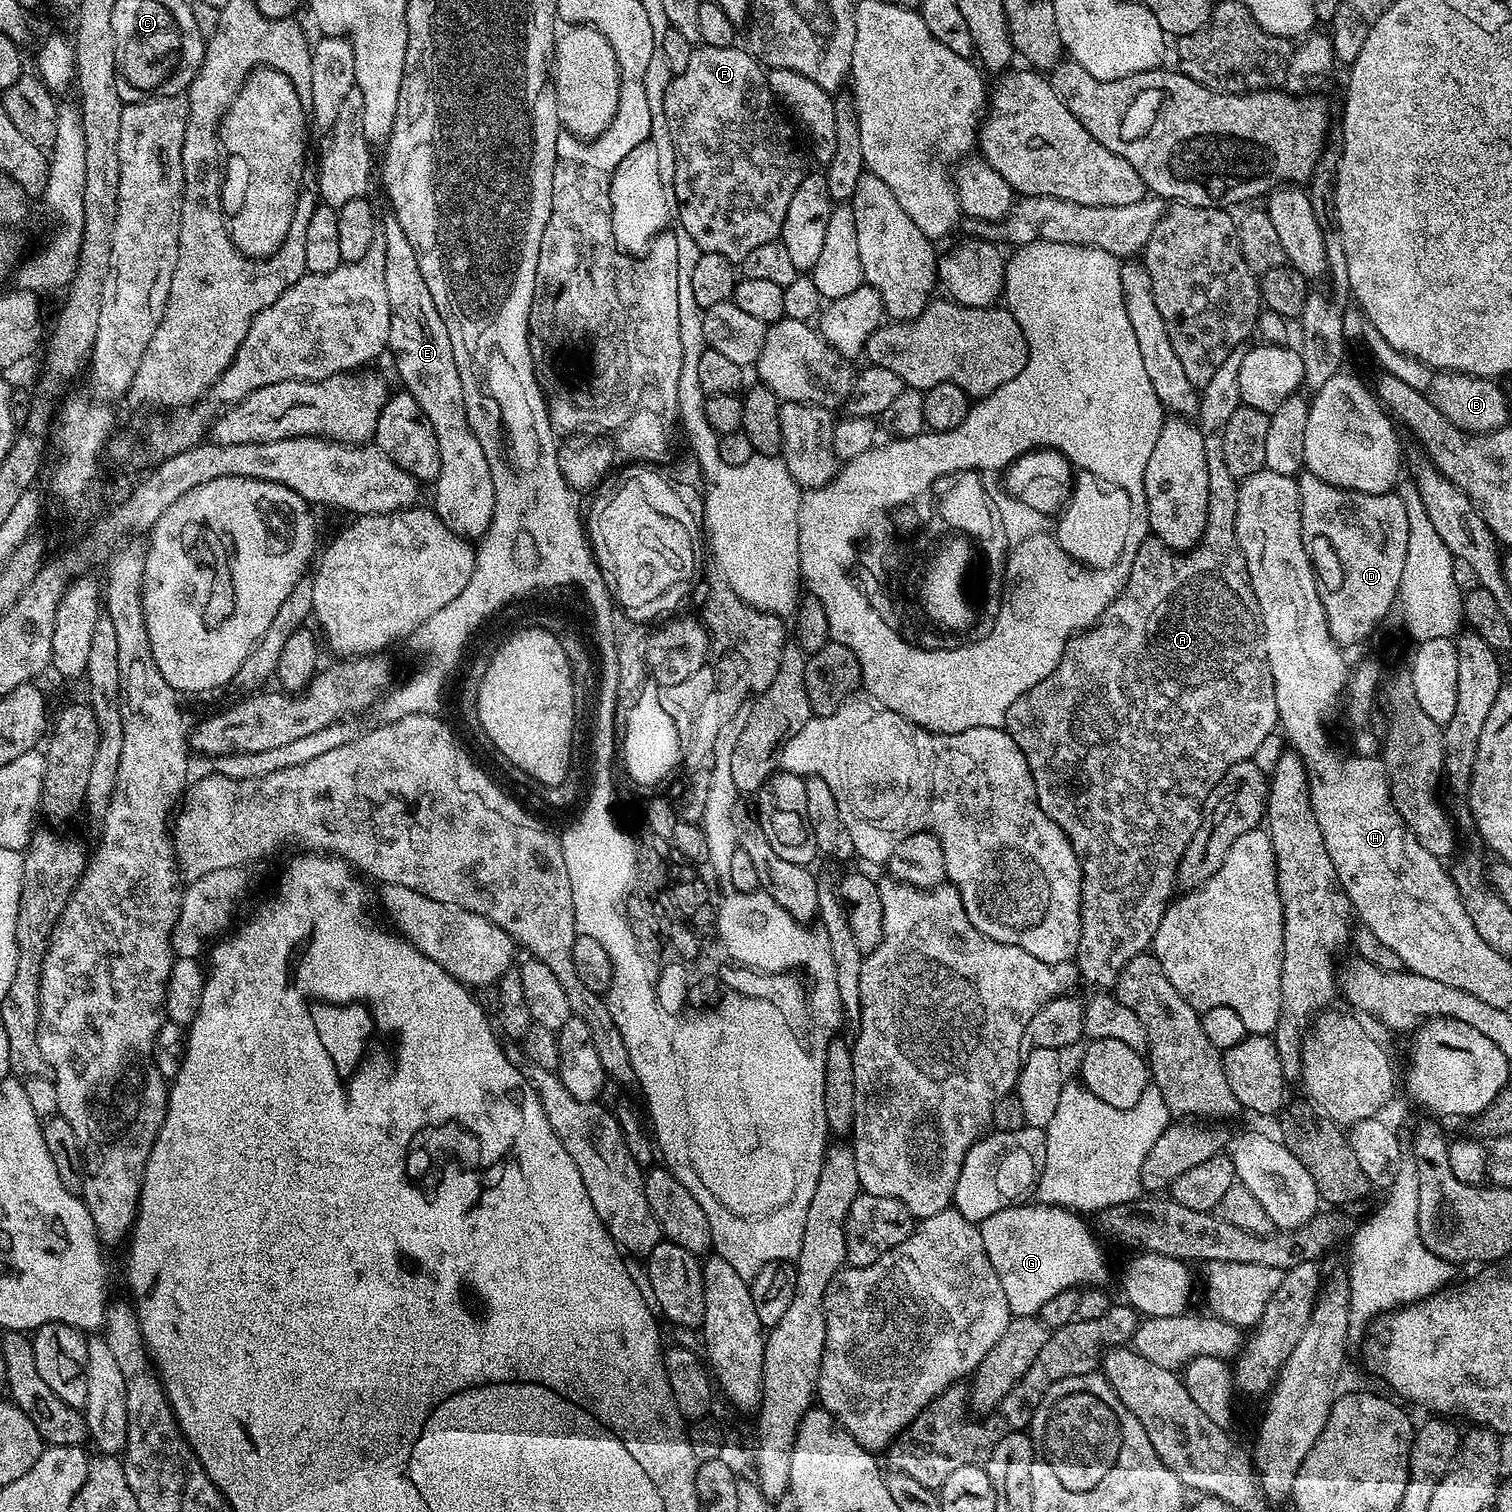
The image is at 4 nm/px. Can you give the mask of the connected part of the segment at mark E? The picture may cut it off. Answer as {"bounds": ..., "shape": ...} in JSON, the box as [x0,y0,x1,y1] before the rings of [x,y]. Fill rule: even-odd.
{"bounds":[382,214,496,542],"shape":[[[388,214],[385,220],[383,217],[382,231],[386,238],[386,294],[390,298],[388,348],[396,359],[396,372],[404,383],[401,384],[403,391],[410,393],[414,402],[422,406],[422,414],[430,418],[430,426],[434,426],[434,438],[438,438],[440,473],[434,482],[434,511],[437,518],[454,534],[476,542],[488,531],[496,505],[494,478],[490,478],[490,462],[486,462],[486,454],[482,451],[474,430],[468,425],[462,378],[458,378],[458,366],[454,362],[450,334],[446,334],[446,322],[442,322],[442,314],[438,314],[438,306],[434,306],[434,298],[430,298],[430,289],[426,287],[426,278],[422,278],[422,270],[418,270],[414,246],[410,246],[410,238],[406,238],[406,230],[402,230],[395,214]]]}

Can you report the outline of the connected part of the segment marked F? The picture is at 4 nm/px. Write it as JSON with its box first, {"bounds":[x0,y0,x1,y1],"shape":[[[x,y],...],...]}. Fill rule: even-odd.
{"bounds":[664,44,806,262],"shape":[[[709,44],[693,47],[690,63],[686,65],[686,70],[682,70],[682,74],[672,76],[668,81],[668,89],[664,91],[664,113],[668,123],[668,133],[672,139],[674,166],[676,167],[674,170],[674,194],[682,226],[686,230],[686,234],[690,234],[690,238],[694,238],[694,242],[701,252],[722,254],[733,262],[744,260],[746,254],[750,254],[750,250],[758,250],[758,246],[762,246],[766,242],[780,240],[780,231],[784,229],[786,222],[786,210],[790,210],[790,198],[794,198],[794,190],[798,190],[798,186],[806,175],[804,160],[800,157],[799,150],[796,149],[795,138],[792,137],[792,128],[780,117],[779,110],[781,111],[781,109],[770,90],[765,69],[751,51],[741,48],[740,46],[719,48]]]}

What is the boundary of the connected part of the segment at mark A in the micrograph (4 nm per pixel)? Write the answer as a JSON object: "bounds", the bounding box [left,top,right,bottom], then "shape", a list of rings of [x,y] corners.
{"bounds":[1003,350,1278,990],"shape":[[[1237,350],[1230,354],[1230,358],[1226,358],[1226,362],[1222,362],[1222,366],[1218,366],[1214,378],[1210,378],[1210,382],[1206,382],[1206,386],[1199,393],[1200,407],[1198,409],[1198,427],[1200,433],[1204,436],[1204,449],[1206,450],[1206,470],[1208,475],[1206,477],[1206,487],[1208,489],[1208,521],[1204,527],[1204,533],[1198,543],[1187,550],[1173,550],[1164,545],[1161,540],[1155,538],[1145,538],[1142,546],[1138,546],[1138,554],[1134,554],[1134,562],[1128,568],[1128,581],[1124,583],[1124,589],[1121,590],[1119,596],[1113,600],[1112,605],[1100,615],[1099,620],[1092,625],[1091,628],[1076,633],[1075,636],[1069,640],[1068,645],[1064,648],[1062,658],[1058,662],[1058,666],[1051,672],[1042,682],[1038,682],[1038,686],[1034,686],[1026,694],[1022,694],[1010,706],[1010,710],[1006,710],[1006,718],[1003,722],[1003,727],[1010,734],[1010,738],[1014,738],[1014,742],[1018,746],[1018,750],[1022,750],[1022,754],[1026,758],[1026,762],[1030,766],[1030,774],[1034,778],[1034,786],[1036,787],[1036,801],[1040,804],[1040,808],[1052,820],[1056,821],[1056,825],[1068,835],[1068,839],[1072,842],[1072,849],[1076,852],[1077,856],[1082,861],[1082,899],[1080,901],[1080,945],[1074,957],[1074,963],[1078,969],[1079,975],[1084,976],[1092,984],[1097,984],[1097,989],[1108,990],[1115,985],[1117,978],[1120,977],[1121,970],[1131,962],[1135,956],[1145,955],[1151,949],[1152,939],[1156,937],[1158,926],[1162,922],[1164,912],[1168,909],[1170,901],[1173,899],[1172,887],[1177,887],[1178,881],[1176,872],[1180,869],[1180,859],[1186,850],[1186,846],[1190,842],[1190,838],[1194,838],[1194,834],[1200,825],[1200,818],[1205,811],[1206,805],[1209,803],[1210,797],[1217,791],[1216,783],[1221,783],[1224,780],[1226,770],[1230,770],[1230,766],[1234,766],[1243,760],[1251,760],[1257,754],[1256,751],[1263,746],[1268,740],[1268,735],[1272,731],[1277,731],[1278,717],[1276,715],[1276,699],[1274,698],[1274,678],[1270,674],[1270,662],[1268,661],[1268,651],[1266,650],[1266,642],[1264,641],[1264,624],[1260,621],[1260,607],[1258,606],[1258,598],[1254,598],[1254,590],[1252,583],[1248,577],[1248,567],[1246,566],[1246,558],[1240,549],[1238,542],[1238,534],[1236,533],[1236,523],[1238,522],[1238,494],[1240,493],[1240,485],[1237,477],[1230,474],[1230,469],[1226,466],[1226,458],[1222,455],[1222,434],[1226,422],[1230,418],[1230,414],[1234,414],[1234,410],[1241,407],[1240,395],[1238,394],[1238,366],[1242,366],[1242,358],[1244,352]]]}

